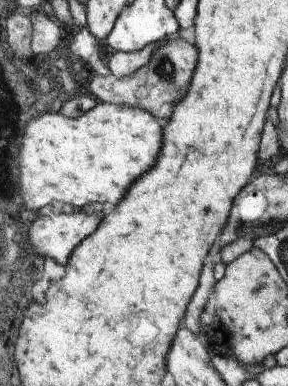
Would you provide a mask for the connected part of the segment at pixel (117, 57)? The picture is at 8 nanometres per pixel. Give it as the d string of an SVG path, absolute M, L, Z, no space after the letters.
M178 29L174 36L164 39L163 41L158 41L157 43L152 43L146 45L146 47L133 51L133 52L117 52L108 58L108 65L105 71L112 73L117 78L123 78L127 75L132 75L135 71L138 71L142 66L148 65L152 53L156 51L157 47L162 47L166 41L174 39L174 37L182 37L182 32L185 29Z

